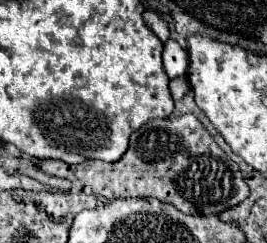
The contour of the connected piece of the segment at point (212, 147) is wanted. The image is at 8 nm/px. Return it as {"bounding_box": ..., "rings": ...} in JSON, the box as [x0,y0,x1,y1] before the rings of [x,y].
{"bounding_box":[37,115,249,215],"rings":[[[195,115],[153,119],[145,123],[131,135],[129,149],[115,163],[89,159],[81,165],[67,165],[51,159],[39,161],[37,169],[47,175],[65,177],[71,183],[89,185],[95,195],[103,195],[105,199],[155,197],[175,205],[183,213],[199,215],[219,215],[239,205],[249,195],[249,187],[237,163],[219,149]]]}

